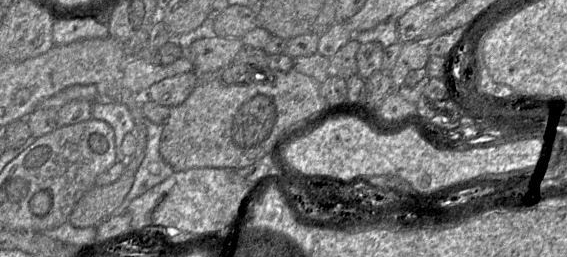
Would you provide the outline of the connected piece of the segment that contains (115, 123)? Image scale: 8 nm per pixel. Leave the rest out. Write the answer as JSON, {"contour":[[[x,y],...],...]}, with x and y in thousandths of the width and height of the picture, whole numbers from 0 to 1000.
{"contour":[[[162,397],[162,459],[189,475],[201,506],[206,626],[222,630],[213,588],[219,529],[235,510],[236,471],[226,420],[203,397]]]}

